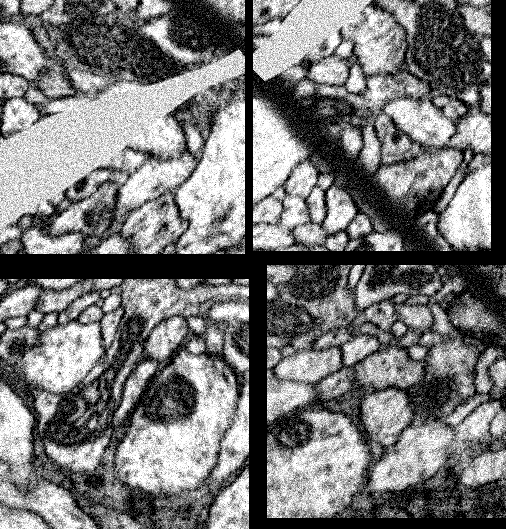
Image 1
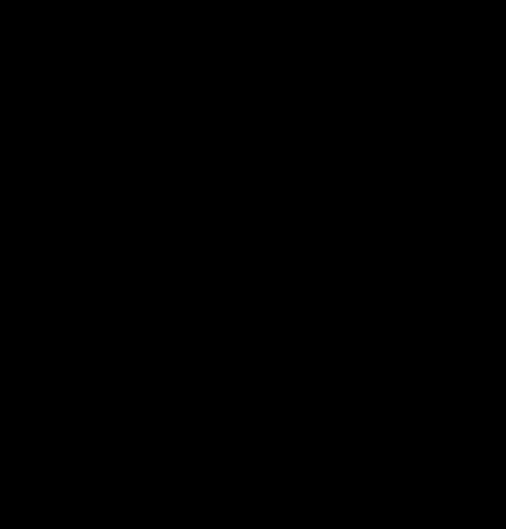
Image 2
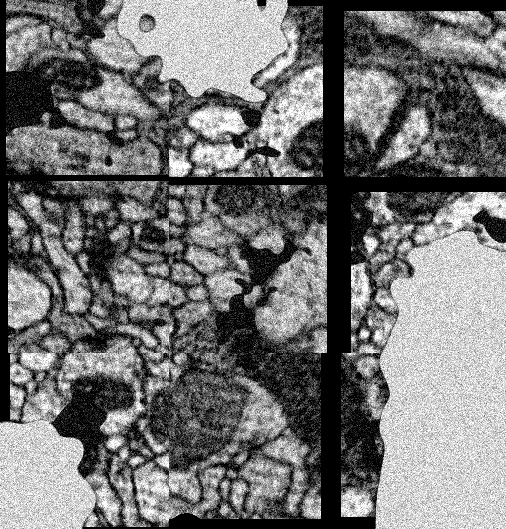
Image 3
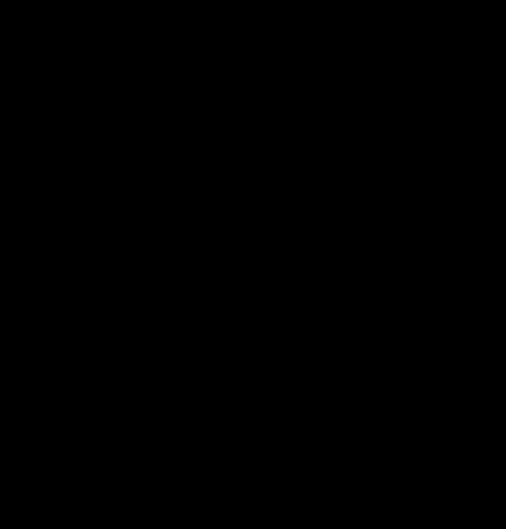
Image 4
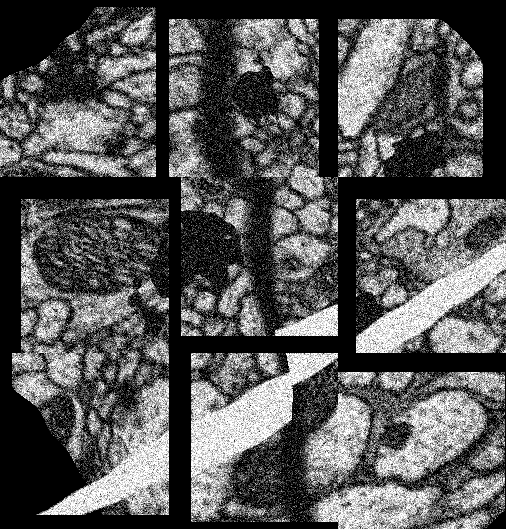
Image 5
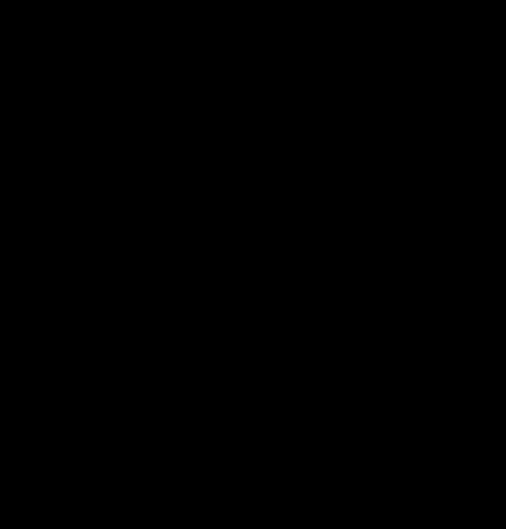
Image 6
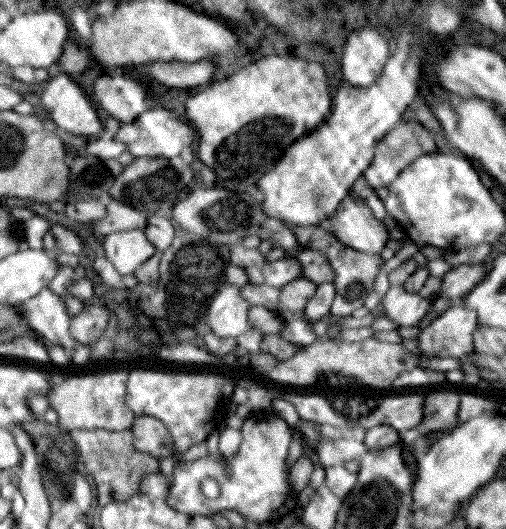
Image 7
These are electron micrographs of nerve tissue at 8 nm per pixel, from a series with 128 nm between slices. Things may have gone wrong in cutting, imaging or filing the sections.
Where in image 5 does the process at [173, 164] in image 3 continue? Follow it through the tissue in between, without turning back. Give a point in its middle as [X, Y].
[396, 294]

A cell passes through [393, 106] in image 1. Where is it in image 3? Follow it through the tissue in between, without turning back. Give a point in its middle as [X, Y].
[37, 356]

